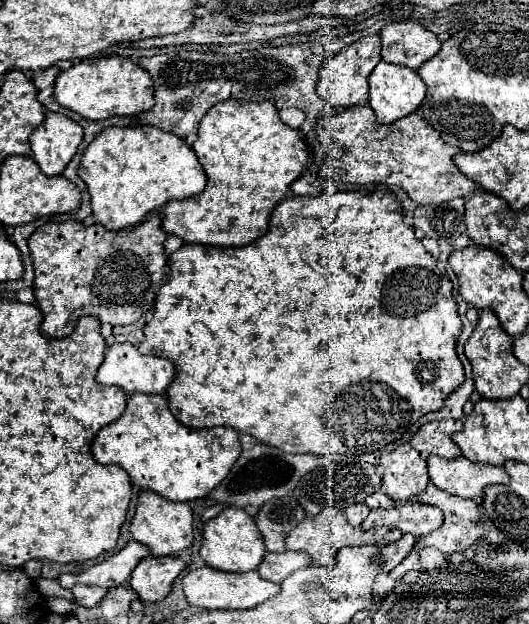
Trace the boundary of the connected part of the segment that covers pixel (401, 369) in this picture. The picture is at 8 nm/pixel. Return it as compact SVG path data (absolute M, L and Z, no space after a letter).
M359 187L359 189L353 189L353 191L339 191L335 195L317 195L317 197L293 197L293 199L285 199L281 201L275 211L273 211L273 217L271 217L271 223L269 223L269 231L267 235L263 235L261 239L245 245L245 247L213 247L213 245L193 245L193 243L187 243L183 245L179 251L175 251L171 257L169 257L169 267L171 267L171 273L165 281L165 285L159 289L159 295L157 295L157 305L155 305L155 315L153 319L145 325L143 333L143 341L139 343L139 351L141 353L151 353L151 355L159 355L159 357L167 357L175 363L175 379L173 383L169 385L167 389L167 401L169 401L169 407L171 407L171 413L175 415L177 421L181 421L183 425L187 427L193 427L193 429L205 429L205 427L215 427L215 425L227 425L227 427L233 427L237 431L243 431L247 435L253 435L255 439L259 439L261 443L267 443L267 445L273 445L277 449L283 449L285 453L303 453L303 389L315 389L315 385L319 385L319 389L323 389L323 385L327 385L327 389L339 389L339 397L335 397L335 401L331 401L331 409L327 409L327 413L323 413L323 425L327 425L327 433L335 433L335 437L339 437L339 441L343 441L343 449L347 449L347 453L355 453L355 455L365 455L365 453L373 453L377 449L383 449L385 445L397 441L403 437L403 433L419 419L423 417L425 413L431 413L431 411L439 411L445 403L445 399L465 381L463 379L463 363L461 359L457 357L457 351L455 351L455 343L457 343L457 337L461 333L461 319L457 315L457 303L451 295L453 291L453 285L451 281L447 279L447 275L439 269L437 261L429 255L429 251L421 245L419 239L415 239L413 235L413 227L405 225L403 223L403 215L401 215L401 203L397 201L395 193L389 191L389 189L367 189L367 187Z

